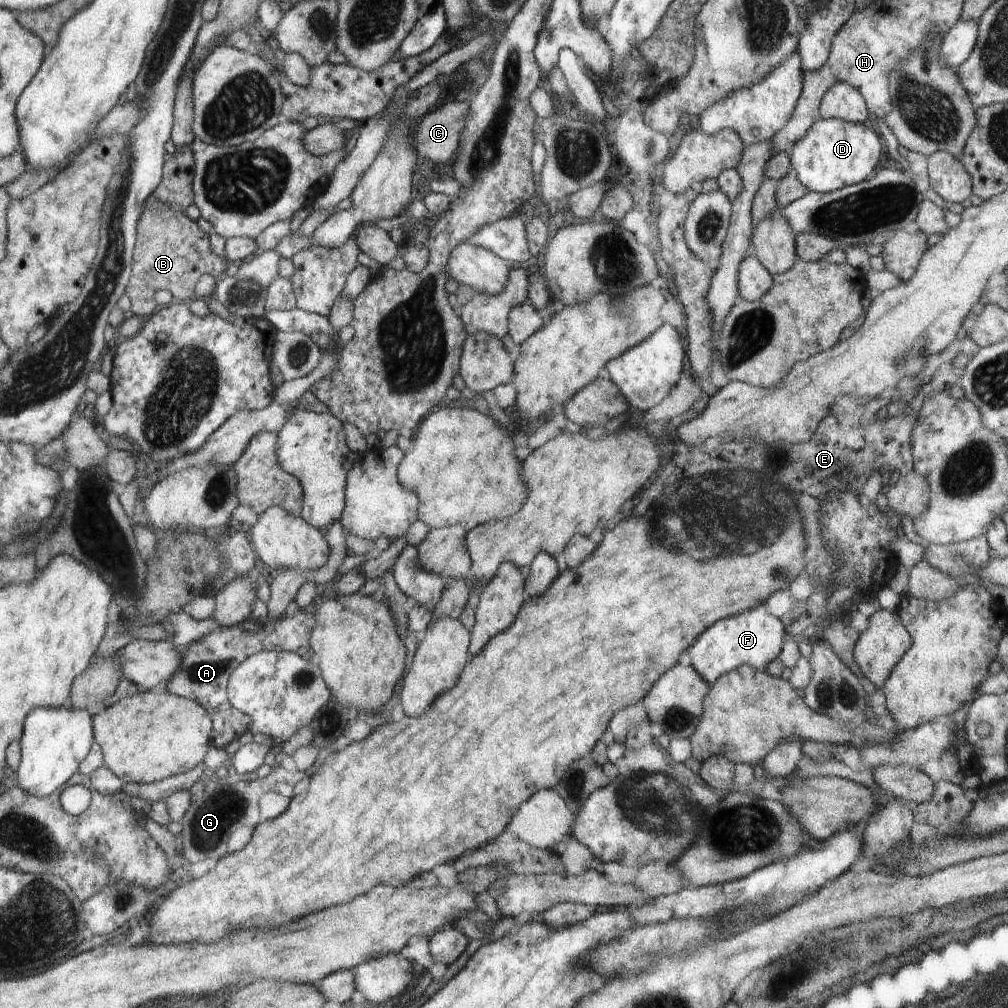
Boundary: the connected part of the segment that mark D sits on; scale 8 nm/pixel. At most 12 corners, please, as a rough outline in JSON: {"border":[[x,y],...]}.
{"border":[[817,118],[788,150],[808,192],[866,181],[882,156],[872,130]]}

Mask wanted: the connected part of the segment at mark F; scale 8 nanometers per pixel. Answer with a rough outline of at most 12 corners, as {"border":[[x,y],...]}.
{"border":[[762,604],[710,626],[691,666],[710,683],[780,654],[784,626]]}

